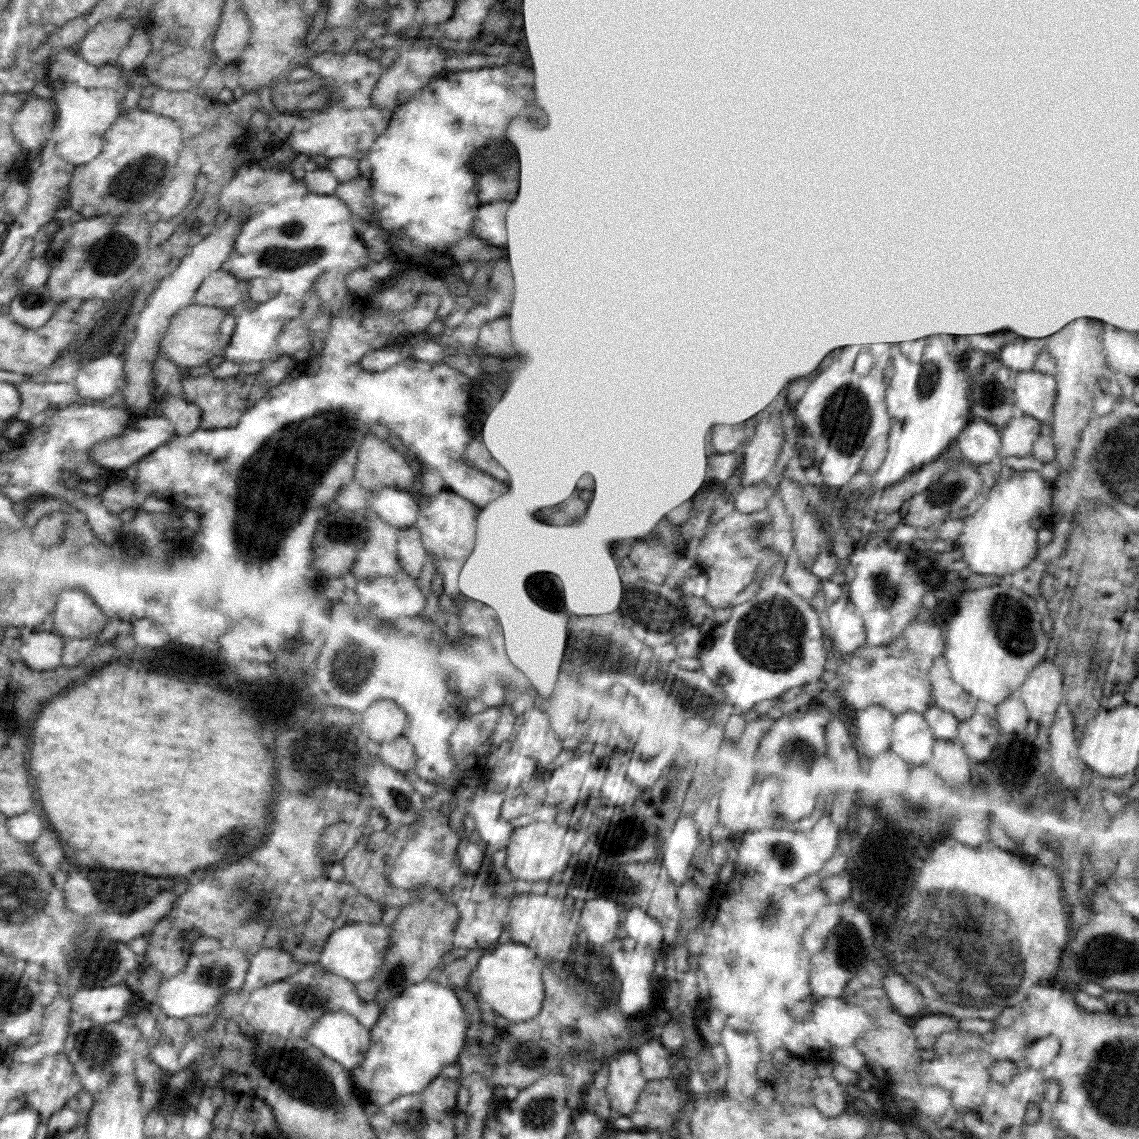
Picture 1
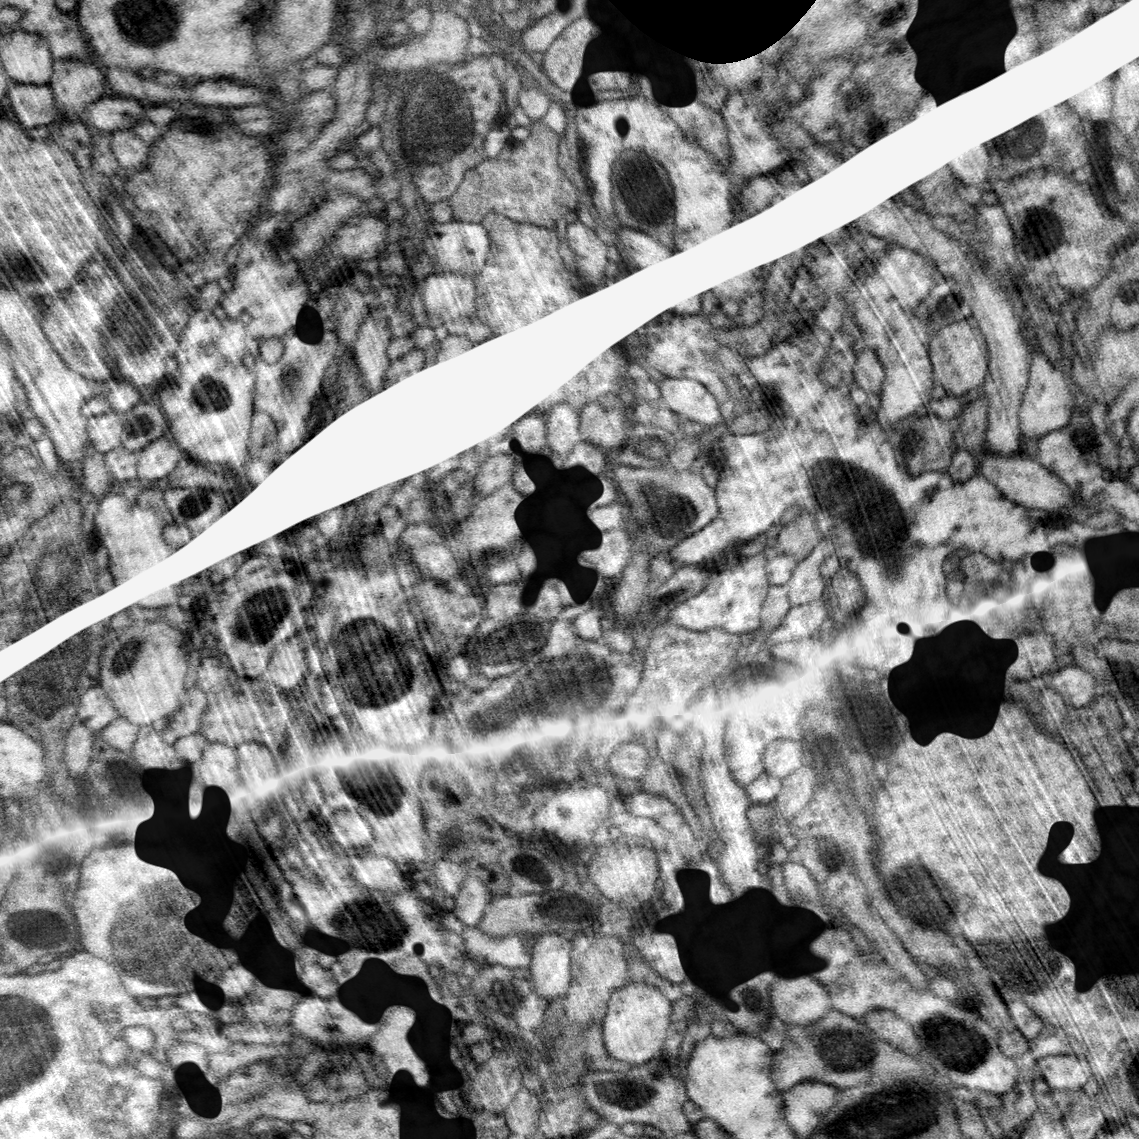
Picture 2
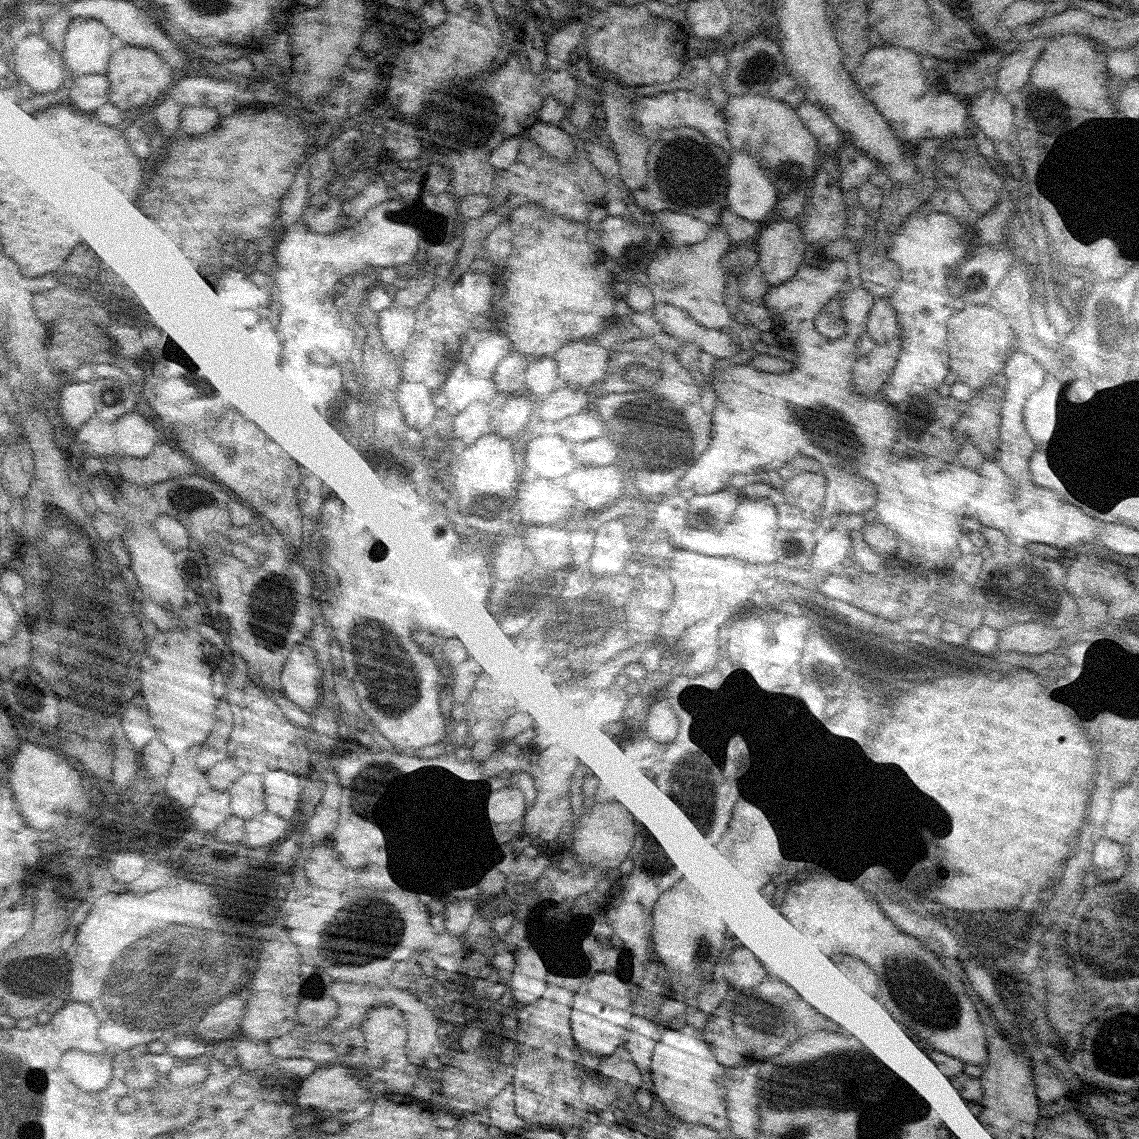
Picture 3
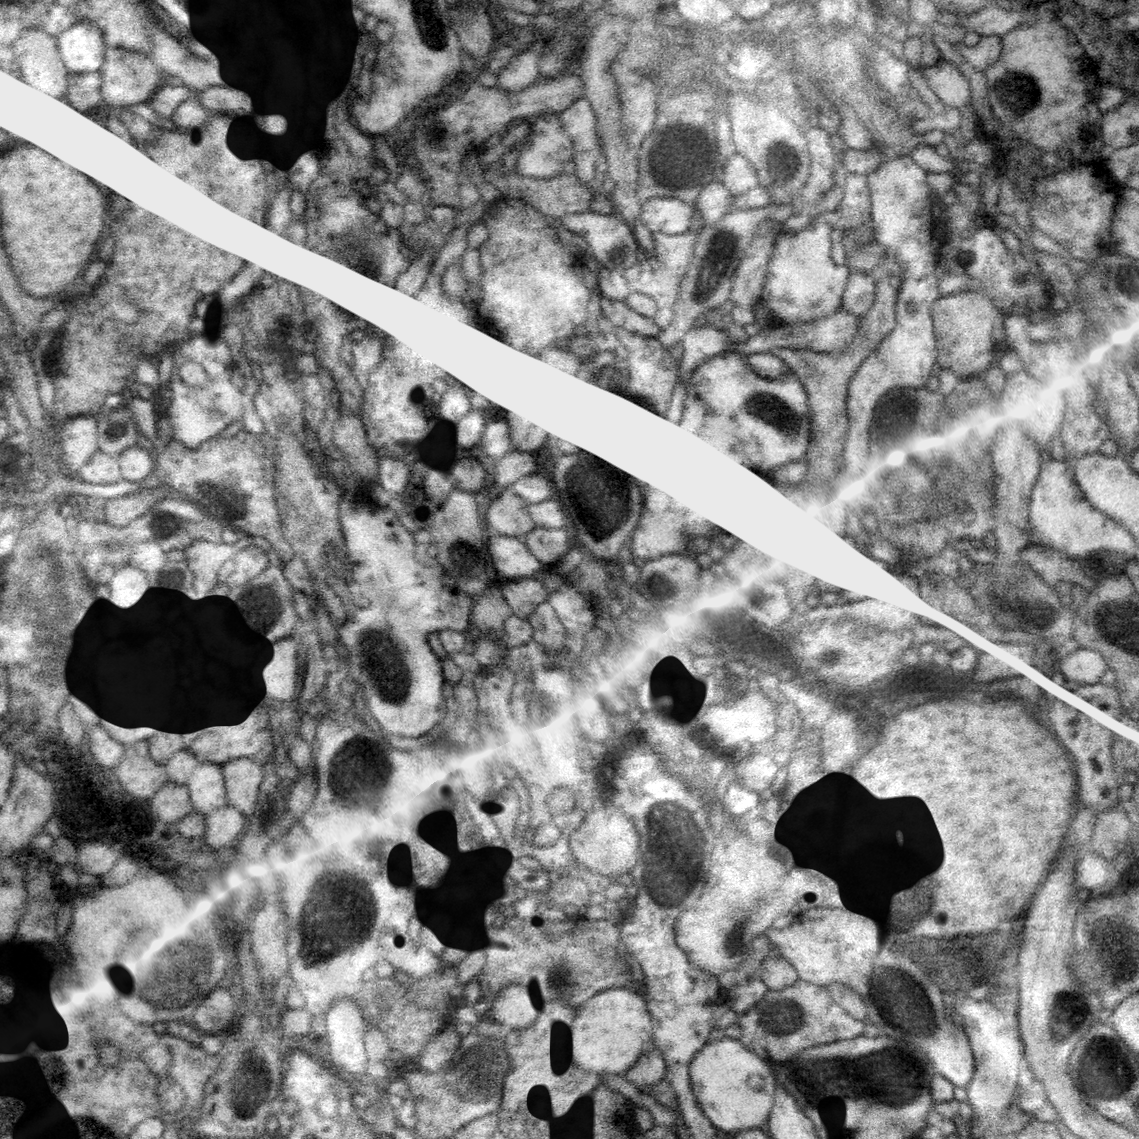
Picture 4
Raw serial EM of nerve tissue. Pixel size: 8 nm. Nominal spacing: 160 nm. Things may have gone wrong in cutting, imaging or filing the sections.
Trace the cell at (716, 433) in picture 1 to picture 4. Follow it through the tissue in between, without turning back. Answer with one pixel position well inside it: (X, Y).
(393, 472)

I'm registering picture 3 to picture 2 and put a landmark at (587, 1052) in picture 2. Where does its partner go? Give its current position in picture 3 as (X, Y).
(560, 1038)

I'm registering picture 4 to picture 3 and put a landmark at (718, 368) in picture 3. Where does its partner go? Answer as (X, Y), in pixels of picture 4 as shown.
(692, 367)

